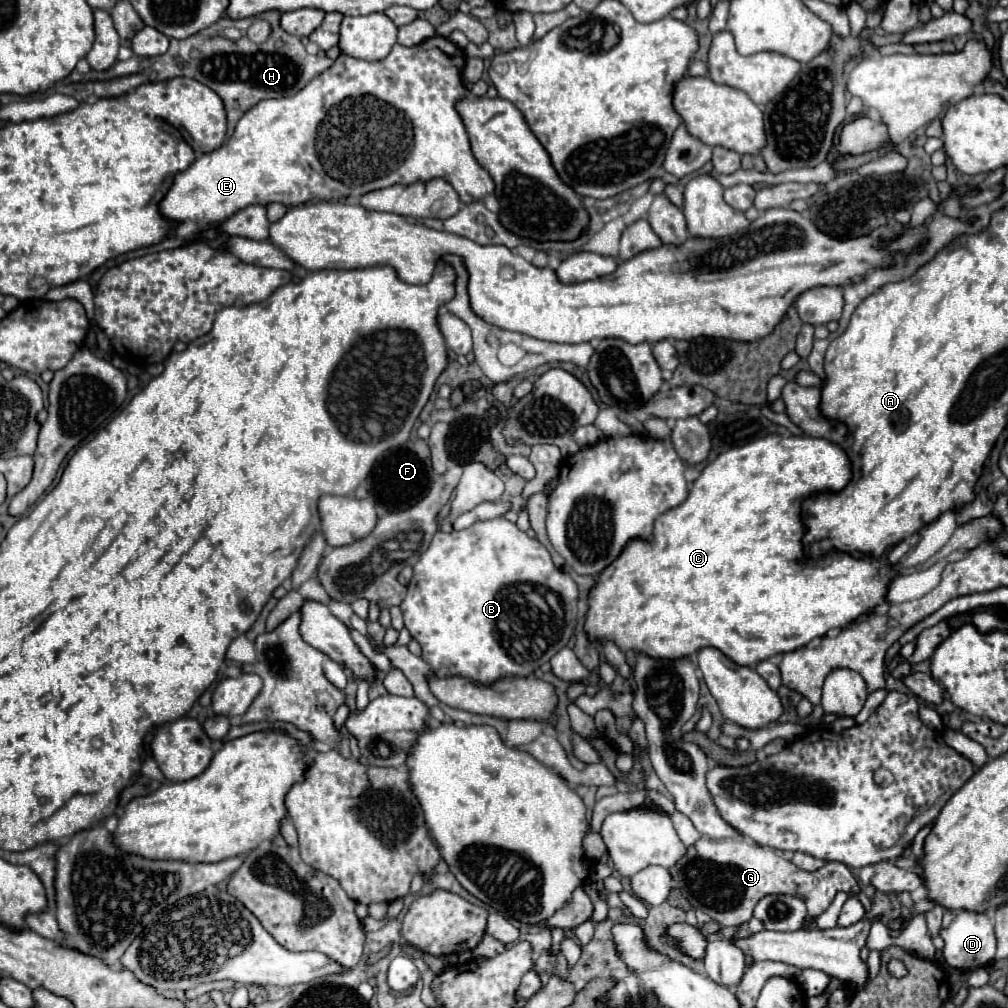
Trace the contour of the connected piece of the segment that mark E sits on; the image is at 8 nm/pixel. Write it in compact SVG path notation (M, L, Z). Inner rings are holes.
M430 37L428 41L420 43L420 45L414 45L414 47L404 47L404 45L394 45L390 55L380 59L380 61L362 61L362 59L354 59L350 55L340 55L334 65L330 69L326 69L324 73L316 75L304 89L300 89L294 97L284 97L284 99L266 99L266 101L260 101L258 105L254 105L252 109L248 109L242 119L238 121L236 129L234 129L234 135L224 141L222 147L218 147L216 151L212 153L206 153L206 155L200 155L194 159L194 163L190 165L190 169L184 169L182 173L178 173L178 177L174 177L174 185L168 189L166 197L162 199L162 205L160 205L160 215L172 223L184 223L184 221L194 221L194 223L220 223L224 219L228 219L230 215L234 215L238 209L244 209L248 205L270 205L270 203L282 203L286 207L294 207L294 205L302 205L302 203L308 203L314 199L314 195L310 191L292 191L292 167L296 165L308 165L310 171L314 171L326 185L326 193L328 197L324 201L330 201L330 199L338 199L340 197L360 197L368 191L376 191L376 189L382 189L382 187L390 187L390 185L396 185L396 183L402 183L402 185L410 185L414 181L430 181L434 177L442 177L446 181L452 181L452 175L456 175L458 171L458 185L456 187L456 193L460 195L460 201L462 203L474 203L474 201L482 201L484 197L492 195L494 193L494 187L492 187L492 177L486 169L482 169L482 165L478 165L478 161L474 159L472 151L470 151L470 143L468 143L468 133L462 125L462 119L460 115L456 113L454 109L454 103L462 97L466 97L466 89L464 89L464 83L462 83L462 67L464 67L464 53L454 45L450 43L448 39L444 37Z

